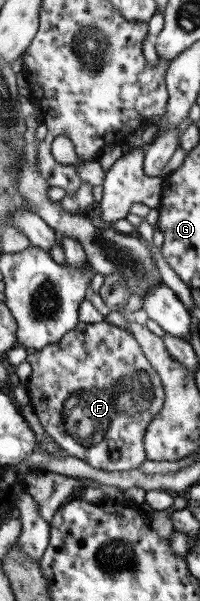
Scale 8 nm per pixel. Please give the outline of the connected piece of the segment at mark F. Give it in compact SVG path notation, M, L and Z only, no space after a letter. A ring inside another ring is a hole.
M81 321L79 327L67 333L59 343L35 350L28 356L27 362L33 369L26 382L28 403L40 419L43 429L68 455L83 459L104 471L137 469L147 460L142 438L146 427L163 406L164 392L156 371L150 367L130 333L106 321Z

